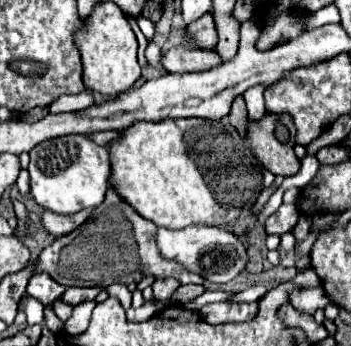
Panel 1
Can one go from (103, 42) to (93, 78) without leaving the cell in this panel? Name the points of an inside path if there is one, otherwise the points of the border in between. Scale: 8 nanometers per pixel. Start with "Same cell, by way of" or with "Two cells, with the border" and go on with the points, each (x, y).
Same cell, by way of (99, 60)

